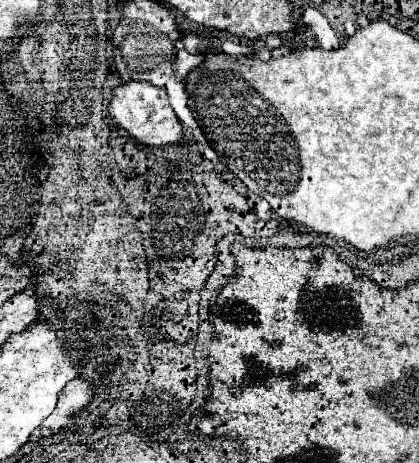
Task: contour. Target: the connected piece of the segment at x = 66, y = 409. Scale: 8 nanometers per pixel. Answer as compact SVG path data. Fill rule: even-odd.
M83 377L67 383L65 389L59 393L59 401L57 401L57 407L55 407L53 415L39 429L33 431L31 439L45 437L49 433L57 433L57 431L65 429L71 423L71 415L79 413L89 403L91 389L93 387Z

